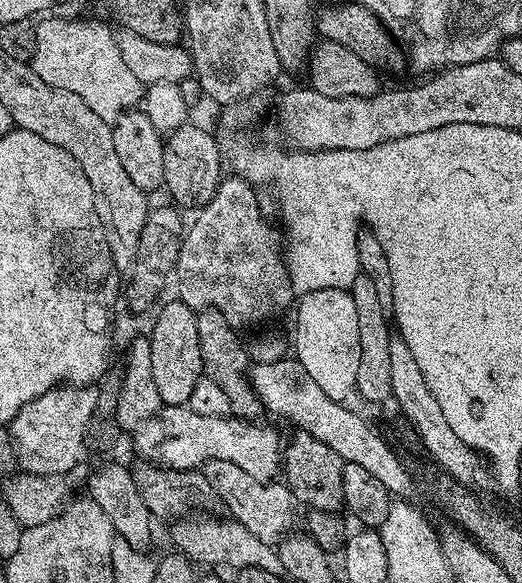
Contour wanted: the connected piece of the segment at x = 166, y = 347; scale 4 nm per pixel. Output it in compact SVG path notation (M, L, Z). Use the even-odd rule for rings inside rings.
M178 301L165 303L158 308L159 316L156 317L155 324L149 332L149 361L153 361L153 381L157 385L157 394L161 396L163 407L181 407L189 401L193 385L197 385L197 381L204 378L201 340L197 338L195 320L197 311L196 308Z

